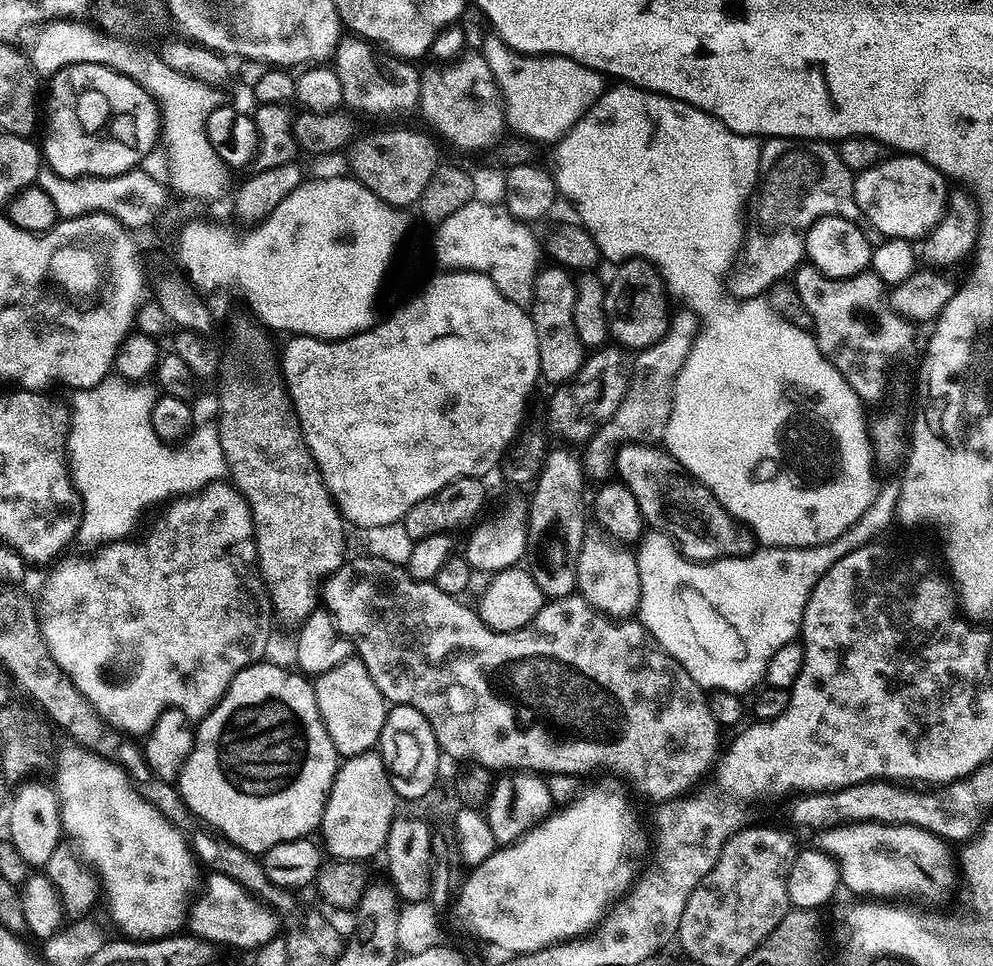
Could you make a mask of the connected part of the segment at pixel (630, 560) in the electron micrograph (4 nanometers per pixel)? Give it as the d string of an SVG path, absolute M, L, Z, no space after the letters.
M588 526L574 556L574 584L592 607L613 618L628 618L640 607L637 553L617 542L600 526Z

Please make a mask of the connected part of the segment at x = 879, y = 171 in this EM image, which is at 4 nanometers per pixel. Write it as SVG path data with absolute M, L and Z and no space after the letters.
M896 154L885 158L855 177L851 195L855 207L881 232L881 237L916 242L919 236L935 229L944 219L946 177L919 156Z

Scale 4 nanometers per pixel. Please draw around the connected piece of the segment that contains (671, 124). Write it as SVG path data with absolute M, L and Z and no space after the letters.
M635 86L609 87L597 100L592 103L592 107L585 112L582 119L577 122L574 128L568 131L566 143L572 149L568 156L572 159L572 168L578 175L571 180L568 176L555 177L556 191L561 197L564 196L573 204L580 208L580 212L588 221L583 221L582 226L587 232L592 233L592 237L598 241L600 255L605 261L616 260L623 262L633 258L648 260L656 265L660 271L660 277L673 297L681 296L685 305L691 306L697 313L706 314L702 324L712 324L709 316L736 316L736 304L742 308L742 300L726 298L725 273L729 265L736 257L736 253L741 246L743 239L742 211L745 209L746 201L753 195L757 187L758 179L756 175L760 172L760 144L761 141L754 136L743 136L737 132L731 132L724 124L720 124L711 116L697 108L691 108L680 100L671 100L669 96L661 96L658 92L648 92L645 88Z

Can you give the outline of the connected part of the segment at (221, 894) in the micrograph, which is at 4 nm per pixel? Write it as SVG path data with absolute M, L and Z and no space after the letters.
M213 871L208 881L195 893L186 911L186 928L209 945L225 944L228 948L249 948L255 950L270 942L277 934L281 921L267 904L263 904L243 888L234 878Z

